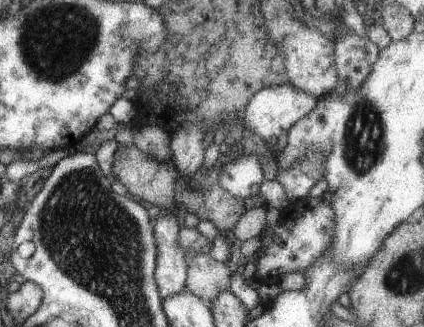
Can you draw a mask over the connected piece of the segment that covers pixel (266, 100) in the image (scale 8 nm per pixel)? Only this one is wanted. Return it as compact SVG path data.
M276 85L273 87L263 87L250 99L244 107L240 119L245 122L245 127L250 128L258 136L261 136L270 147L270 151L276 157L286 148L287 134L290 128L306 116L308 112L314 110L318 104L318 98L312 94L306 94L302 90L296 90L290 85Z

